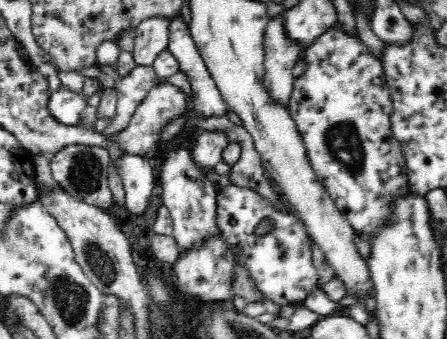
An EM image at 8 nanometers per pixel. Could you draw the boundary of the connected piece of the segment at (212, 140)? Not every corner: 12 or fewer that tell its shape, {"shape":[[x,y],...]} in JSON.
{"shape":[[204,130],[190,149],[200,172],[223,160],[226,133]]}

